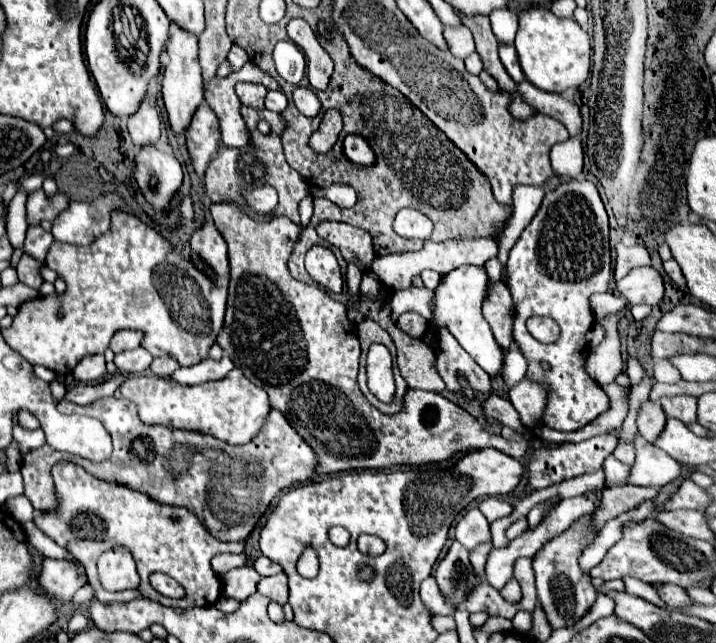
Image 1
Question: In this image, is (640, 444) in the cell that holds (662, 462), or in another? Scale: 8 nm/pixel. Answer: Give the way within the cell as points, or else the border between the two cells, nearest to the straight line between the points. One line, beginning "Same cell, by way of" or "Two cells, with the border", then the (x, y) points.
Same cell, by way of (647, 460)

